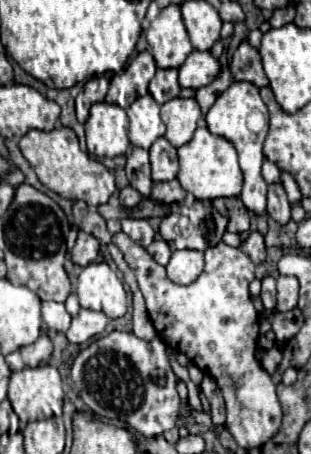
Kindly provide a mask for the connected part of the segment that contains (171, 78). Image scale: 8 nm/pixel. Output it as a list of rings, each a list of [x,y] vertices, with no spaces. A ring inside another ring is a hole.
[[[158,70],[156,76],[150,82],[150,94],[158,104],[164,104],[180,94],[180,84],[178,84],[178,70]]]

